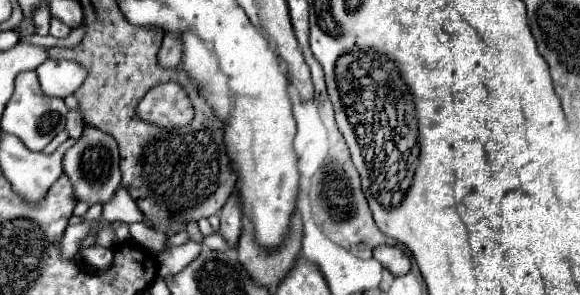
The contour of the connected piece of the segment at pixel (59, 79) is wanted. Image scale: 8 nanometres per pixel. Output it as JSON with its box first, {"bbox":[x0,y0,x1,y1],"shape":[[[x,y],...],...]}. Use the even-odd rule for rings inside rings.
{"bbox":[40,61,86,97],"shape":[[[52,61],[40,65],[40,85],[48,97],[68,97],[86,79],[86,69],[74,61]]]}

